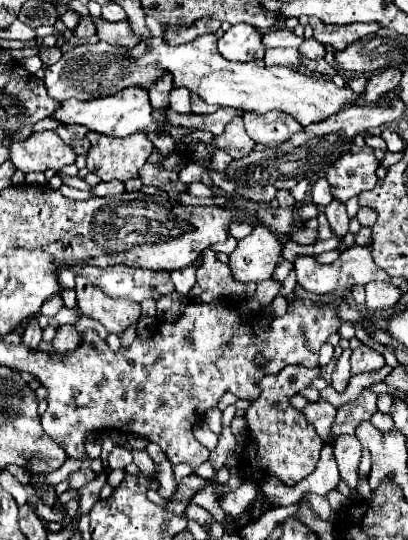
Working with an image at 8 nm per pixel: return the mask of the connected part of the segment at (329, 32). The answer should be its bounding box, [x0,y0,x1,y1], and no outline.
[310,18,380,51]

